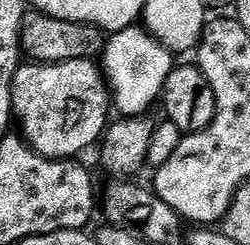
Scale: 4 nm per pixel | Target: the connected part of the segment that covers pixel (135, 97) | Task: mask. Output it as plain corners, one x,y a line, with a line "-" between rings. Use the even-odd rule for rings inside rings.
130,27
112,34
107,41
107,80
111,101
122,118
143,117
153,104
162,100
167,75
175,68
175,55
153,38
144,27

